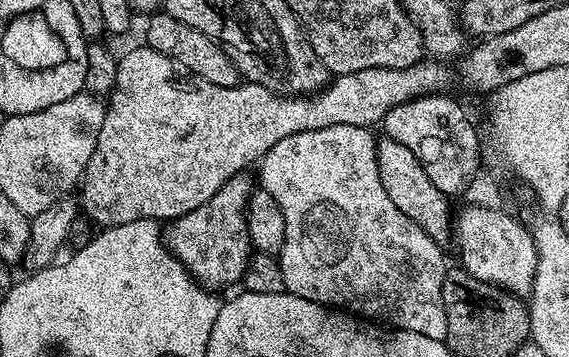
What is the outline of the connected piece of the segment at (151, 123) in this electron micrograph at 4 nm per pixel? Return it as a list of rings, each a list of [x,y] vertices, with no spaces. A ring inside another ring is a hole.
[[[150,47],[141,48],[119,59],[117,64],[117,76],[113,90],[107,96],[107,106],[105,116],[103,117],[103,129],[99,129],[99,141],[95,141],[95,153],[91,153],[91,161],[87,161],[87,169],[81,177],[79,184],[79,207],[83,215],[93,223],[98,223],[98,228],[104,229],[114,227],[115,225],[127,225],[127,221],[139,221],[140,219],[156,219],[158,221],[172,221],[191,213],[191,209],[199,209],[231,177],[242,174],[246,170],[248,163],[256,164],[265,158],[268,151],[283,137],[291,137],[295,133],[304,131],[314,131],[315,129],[327,129],[331,125],[355,125],[356,127],[368,127],[370,129],[384,124],[387,113],[395,109],[395,105],[403,105],[412,99],[421,99],[424,95],[439,95],[448,92],[449,82],[453,75],[449,72],[450,64],[445,61],[438,61],[433,57],[422,58],[420,63],[411,65],[407,69],[359,69],[359,73],[347,73],[346,75],[336,76],[324,89],[312,95],[274,95],[263,85],[242,81],[236,87],[224,87],[223,85],[211,85],[211,81],[203,81],[203,77],[191,75],[185,67],[179,64],[171,57],[163,57],[163,53],[152,51]]]

